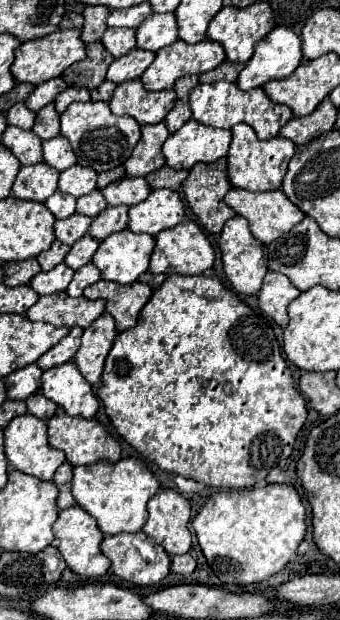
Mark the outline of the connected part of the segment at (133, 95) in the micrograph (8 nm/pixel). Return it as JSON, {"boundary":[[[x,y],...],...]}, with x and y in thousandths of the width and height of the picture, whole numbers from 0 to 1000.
{"boundary":[[[382,129],[341,139],[335,155],[318,168],[335,184],[347,187],[376,184],[394,194],[406,194],[412,203],[429,203],[476,197],[482,187],[512,171],[512,161],[518,161],[512,145],[435,148],[418,142],[412,129]]]}

